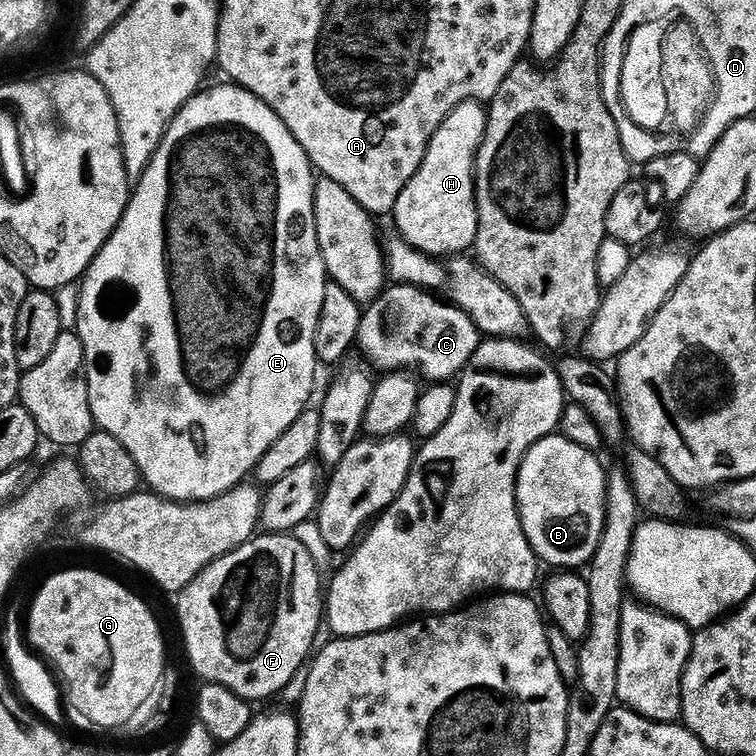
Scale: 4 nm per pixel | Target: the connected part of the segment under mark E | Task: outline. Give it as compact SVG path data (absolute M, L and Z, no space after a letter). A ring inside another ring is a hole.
M223 83L217 88L205 87L197 92L170 122L151 162L135 181L119 226L84 273L79 285L80 301L76 304L74 330L82 338L86 354L84 365L93 421L122 442L134 458L143 483L152 492L179 502L214 499L245 483L250 474L255 473L256 463L266 450L270 450L270 446L274 446L274 442L278 442L278 438L282 438L286 429L309 407L308 399L312 396L318 369L314 334L318 330L324 291L330 283L314 222L317 177L312 161L294 134L290 134L286 122L282 122L266 102L237 84Z

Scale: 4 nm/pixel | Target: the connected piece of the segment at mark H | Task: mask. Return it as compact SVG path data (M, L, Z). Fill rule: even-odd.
M467 100L464 104L459 104L453 112L440 123L439 130L432 136L432 141L428 143L428 148L424 152L424 160L420 164L420 168L414 174L414 178L410 178L410 182L404 185L402 194L398 194L398 202L396 203L396 211L394 219L396 219L395 230L398 236L408 243L412 248L424 252L431 257L454 257L467 253L469 249L475 245L476 235L478 234L478 206L476 205L476 155L482 146L482 138L486 134L486 126L488 125L488 113L483 103L475 100Z

